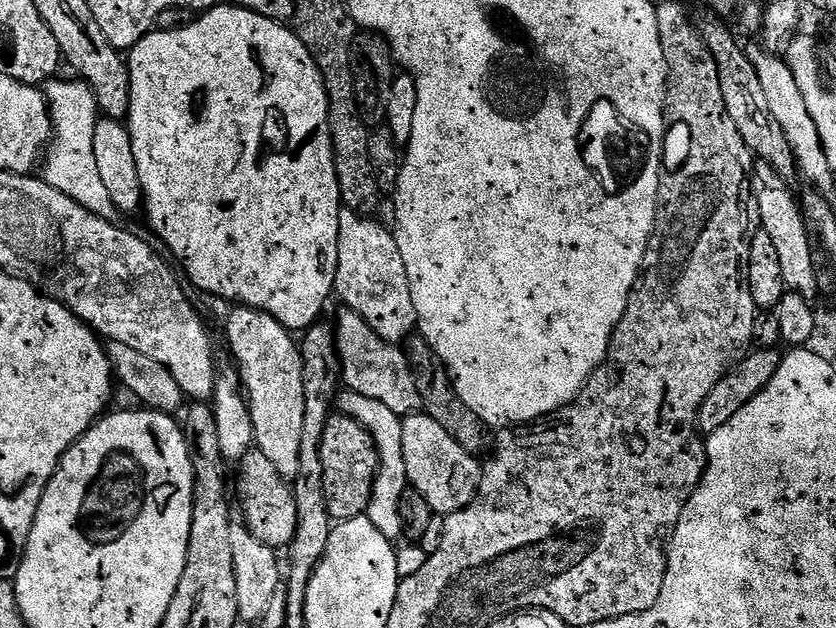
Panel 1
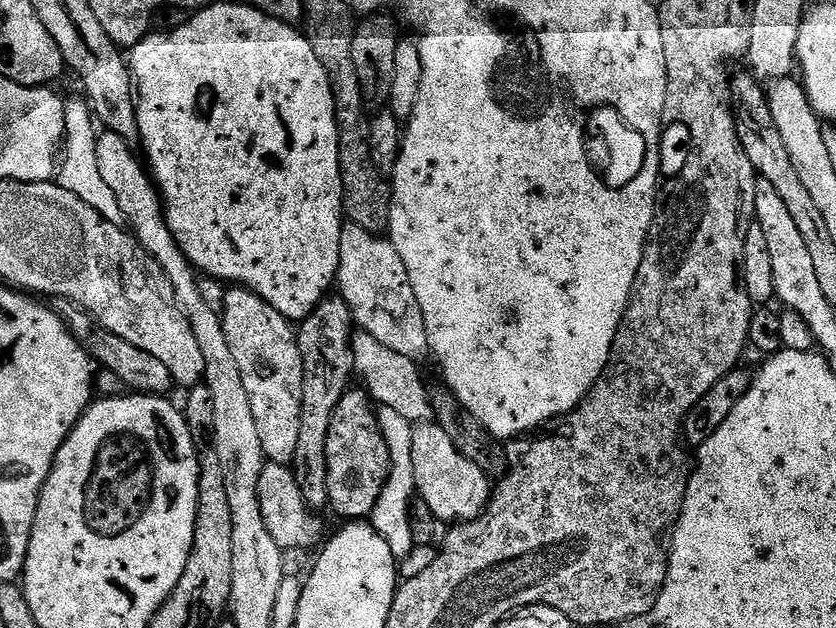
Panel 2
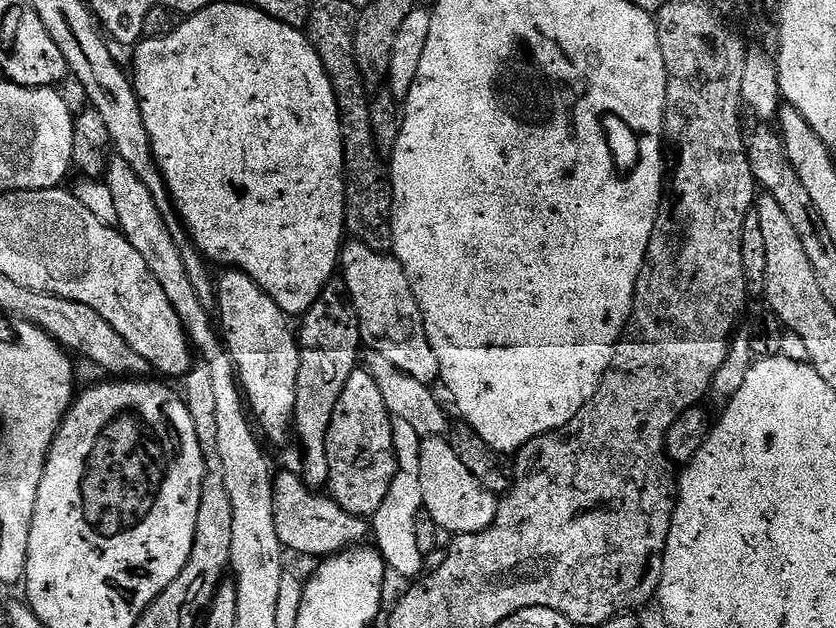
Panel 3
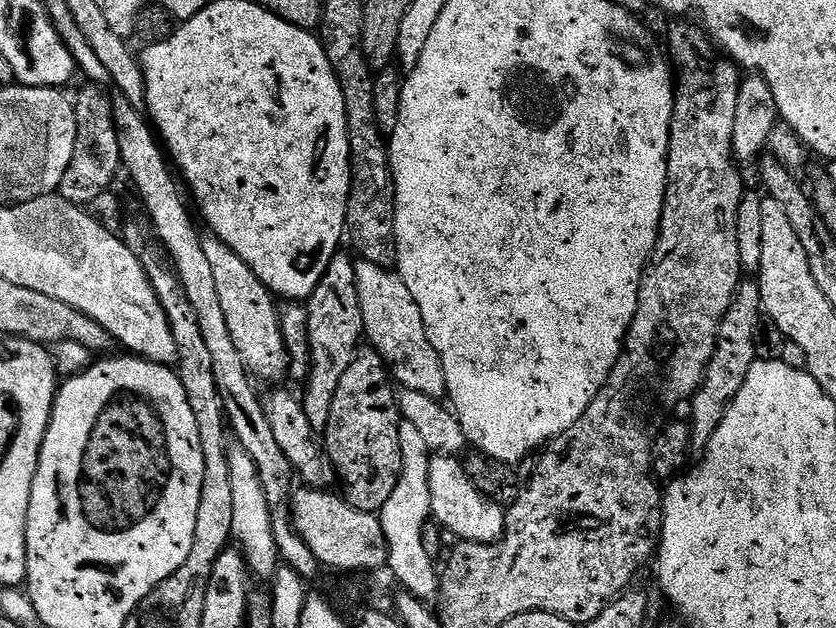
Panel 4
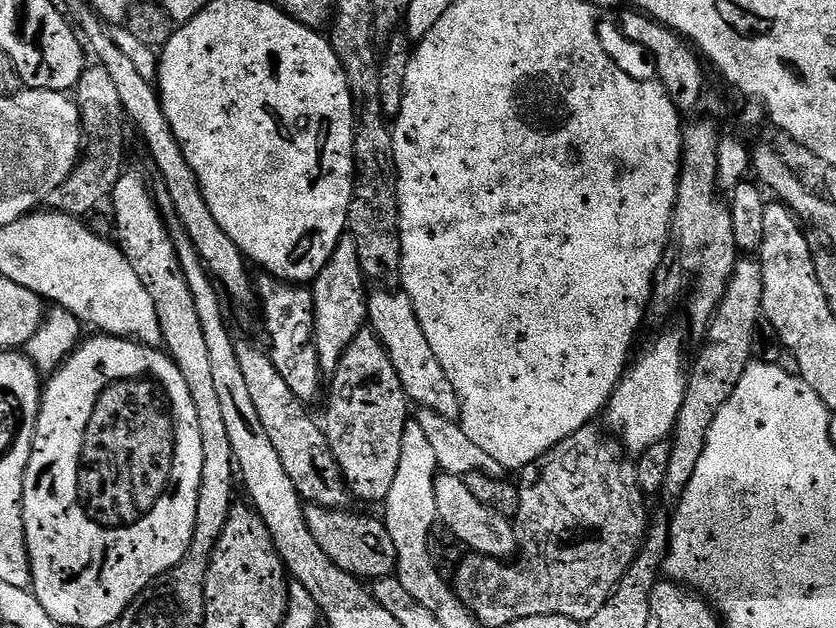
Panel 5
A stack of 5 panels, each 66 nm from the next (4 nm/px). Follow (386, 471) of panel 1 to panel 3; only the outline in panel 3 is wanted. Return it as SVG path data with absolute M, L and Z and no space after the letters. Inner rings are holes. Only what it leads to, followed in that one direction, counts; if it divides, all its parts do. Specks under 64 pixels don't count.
M393 416L392 429L394 430L394 450L396 451L396 477L390 486L390 494L386 494L386 502L382 502L382 506L378 506L376 515L371 517L370 530L376 536L374 541L375 547L381 556L384 557L384 563L389 569L392 568L400 576L416 576L424 568L424 560L426 554L422 550L418 550L418 537L414 534L416 529L416 520L422 515L424 507L424 499L422 498L422 458L420 457L420 441L422 437L418 434L418 430L414 430L414 426L409 426L402 418Z

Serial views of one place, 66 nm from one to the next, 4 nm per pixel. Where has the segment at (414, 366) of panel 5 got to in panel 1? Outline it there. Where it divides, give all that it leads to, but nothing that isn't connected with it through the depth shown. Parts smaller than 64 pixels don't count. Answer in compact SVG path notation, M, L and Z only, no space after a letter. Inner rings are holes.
M341 207L338 218L338 270L336 271L335 295L340 296L343 307L366 318L366 326L378 334L387 344L403 345L408 337L417 331L414 298L410 294L410 278L406 278L406 265L398 250L393 229L383 228L376 218L365 218L348 208Z

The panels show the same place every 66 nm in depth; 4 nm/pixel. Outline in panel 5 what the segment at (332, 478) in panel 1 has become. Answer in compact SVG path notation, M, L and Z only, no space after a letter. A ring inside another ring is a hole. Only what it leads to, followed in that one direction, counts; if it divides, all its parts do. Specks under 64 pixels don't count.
M365 330L350 342L338 370L330 378L330 384L332 389L326 392L328 413L322 419L322 427L330 450L346 478L349 493L368 504L387 501L390 486L394 486L394 474L398 474L398 458L402 458L402 434L410 422L410 401L402 390L402 382L398 382L398 370L394 370L386 346L382 346L375 332Z

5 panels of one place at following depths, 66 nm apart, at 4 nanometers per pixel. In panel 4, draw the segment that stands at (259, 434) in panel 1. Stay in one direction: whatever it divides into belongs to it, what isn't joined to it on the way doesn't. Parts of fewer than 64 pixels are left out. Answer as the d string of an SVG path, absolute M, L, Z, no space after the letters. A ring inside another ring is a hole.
M204 234L202 250L212 267L226 323L230 335L234 337L234 346L238 354L242 354L242 362L248 367L249 373L257 381L280 380L283 376L287 377L290 361L284 345L277 297L260 281L258 274L254 274L254 270L250 270L250 266L242 262L242 258L238 258L238 254L230 250L230 246L226 246L226 242L214 235Z

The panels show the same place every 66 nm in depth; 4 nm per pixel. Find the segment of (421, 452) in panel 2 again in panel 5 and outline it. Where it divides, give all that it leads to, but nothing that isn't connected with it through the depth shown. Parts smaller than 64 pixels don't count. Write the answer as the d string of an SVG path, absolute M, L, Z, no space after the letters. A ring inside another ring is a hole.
M447 474L436 478L436 515L439 523L445 528L454 530L461 545L468 547L475 555L492 556L496 560L508 560L518 552L516 529L513 521L507 516L482 506L474 494L466 487L466 482L459 476Z

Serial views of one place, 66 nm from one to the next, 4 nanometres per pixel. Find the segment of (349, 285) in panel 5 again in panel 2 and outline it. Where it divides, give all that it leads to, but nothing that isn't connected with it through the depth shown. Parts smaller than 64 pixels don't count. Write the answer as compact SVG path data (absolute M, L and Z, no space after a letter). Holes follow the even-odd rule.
M338 294L325 296L298 324L296 341L302 354L302 410L298 422L298 451L294 453L290 467L306 506L313 510L328 508L326 434L330 434L334 406L342 402L351 385L348 383L354 380L353 335L352 311Z

